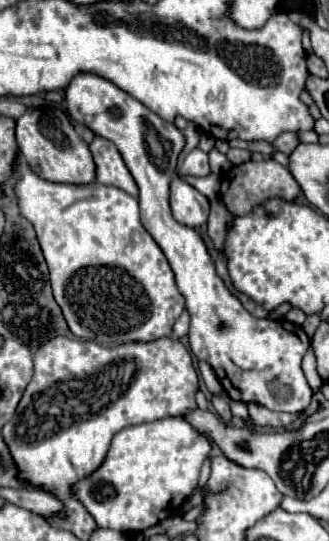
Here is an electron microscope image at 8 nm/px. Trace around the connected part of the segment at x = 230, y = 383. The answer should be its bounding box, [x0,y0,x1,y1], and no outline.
[64,72,312,414]

